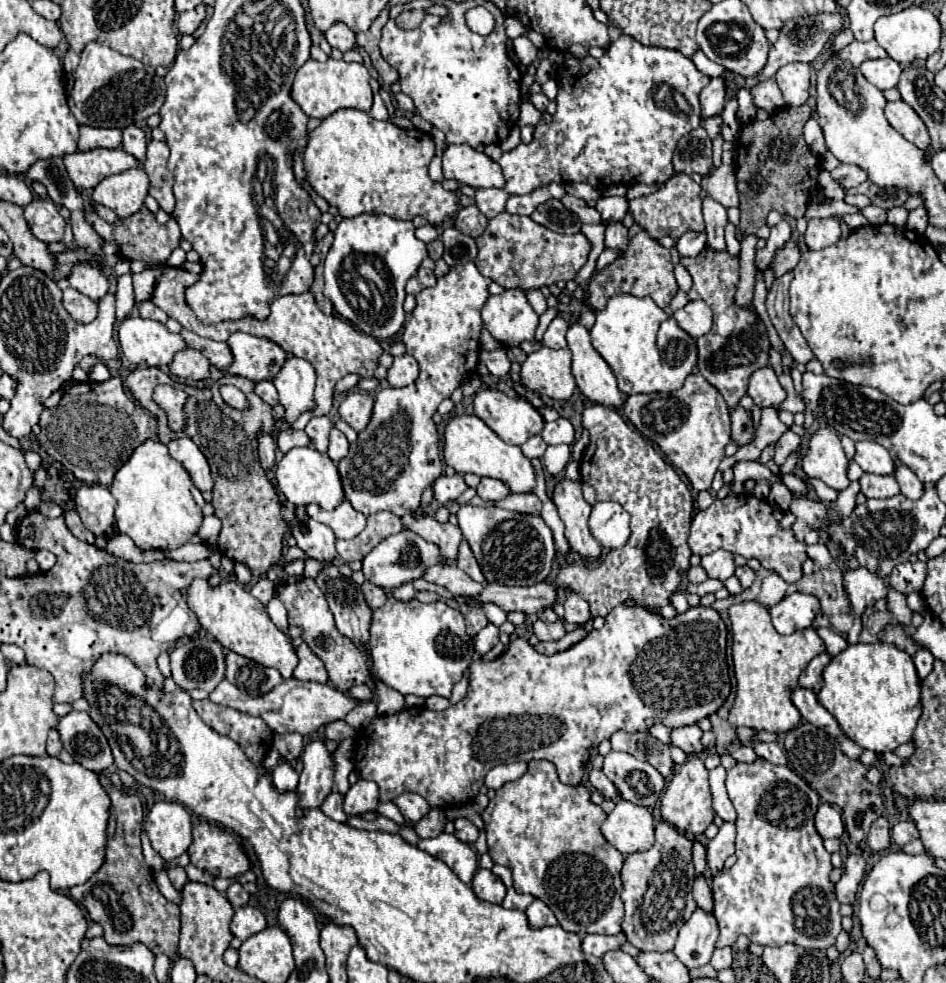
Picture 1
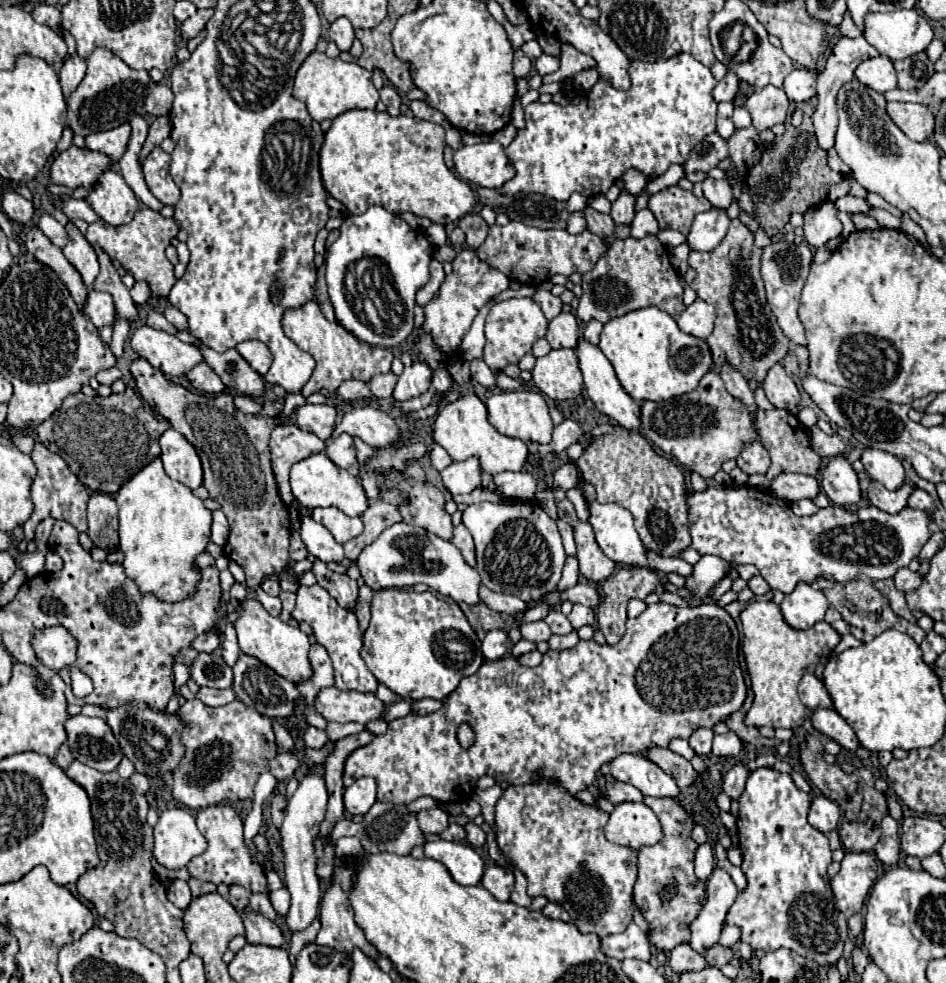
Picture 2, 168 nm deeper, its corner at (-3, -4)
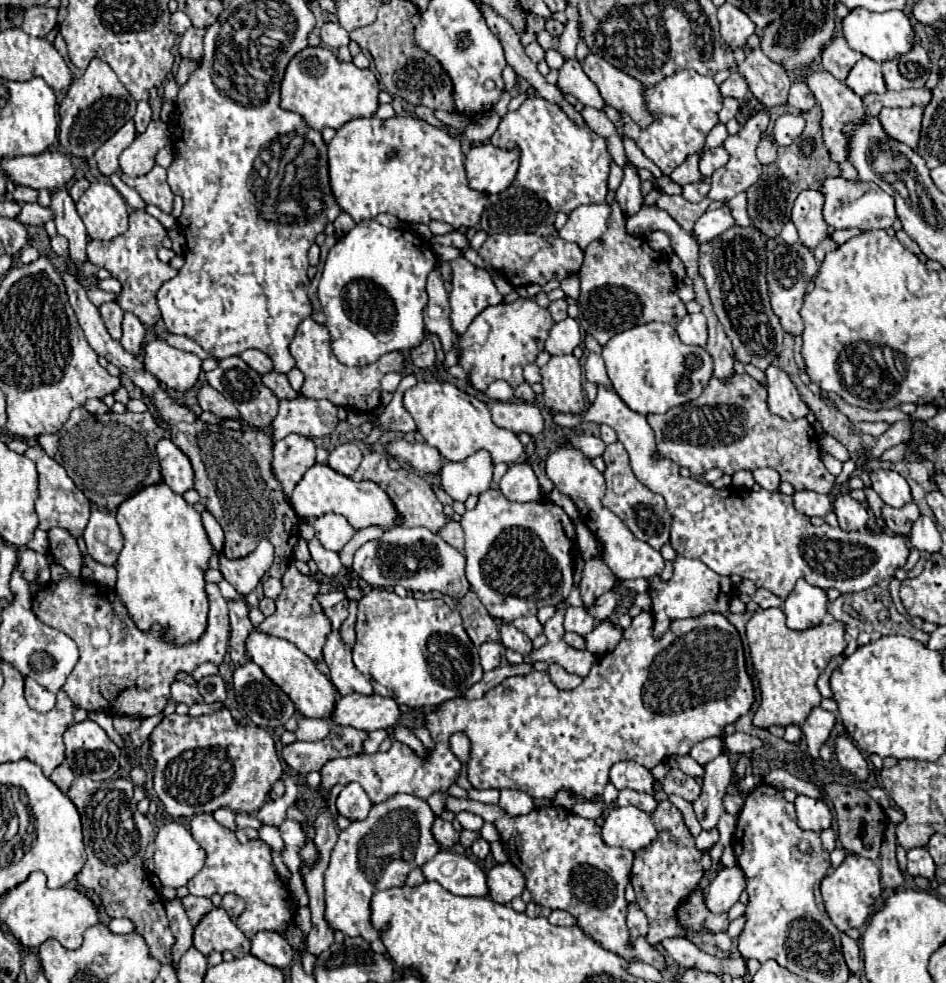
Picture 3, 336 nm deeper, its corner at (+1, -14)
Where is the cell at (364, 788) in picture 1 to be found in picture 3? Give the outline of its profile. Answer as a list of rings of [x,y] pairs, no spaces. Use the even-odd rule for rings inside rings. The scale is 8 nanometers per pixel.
[[[356,782],[346,784],[340,796],[336,798],[336,808],[338,814],[346,816],[348,820],[364,820],[372,808],[372,802],[368,800],[368,794],[364,788]]]

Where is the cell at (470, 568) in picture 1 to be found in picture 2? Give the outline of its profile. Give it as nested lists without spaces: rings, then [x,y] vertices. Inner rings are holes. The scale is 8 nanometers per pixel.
[[[464,524],[456,526],[454,528],[454,538],[452,538],[452,544],[464,554],[464,560],[468,562],[468,566],[476,566],[476,554],[474,554],[474,542],[472,542],[472,536],[470,532],[466,530]]]

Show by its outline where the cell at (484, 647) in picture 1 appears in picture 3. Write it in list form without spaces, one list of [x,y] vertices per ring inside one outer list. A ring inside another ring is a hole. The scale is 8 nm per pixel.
[[[484,642],[480,646],[480,664],[486,672],[500,666],[502,656],[502,644],[500,642]]]

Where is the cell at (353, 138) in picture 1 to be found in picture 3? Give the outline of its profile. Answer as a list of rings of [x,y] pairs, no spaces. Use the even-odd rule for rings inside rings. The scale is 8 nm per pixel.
[[[394,116],[388,120],[356,118],[346,122],[328,144],[330,184],[340,208],[354,218],[354,222],[376,218],[380,212],[392,214],[402,222],[428,224],[432,220],[446,222],[456,230],[472,228],[480,222],[488,196],[468,186],[464,170],[464,154],[460,138],[448,134],[448,130],[436,128],[420,118]]]

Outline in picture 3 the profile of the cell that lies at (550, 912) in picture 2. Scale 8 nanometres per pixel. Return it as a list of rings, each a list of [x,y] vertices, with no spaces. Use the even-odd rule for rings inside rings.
[[[554,910],[548,920],[556,926],[574,926],[576,924],[576,918],[570,912],[562,912],[562,910]]]

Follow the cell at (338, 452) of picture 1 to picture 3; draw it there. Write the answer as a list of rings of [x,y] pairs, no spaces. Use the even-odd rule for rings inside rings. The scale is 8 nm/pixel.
[[[348,442],[348,444],[340,444],[336,446],[330,456],[328,456],[328,466],[334,468],[336,472],[344,474],[344,476],[354,476],[356,468],[360,466],[362,460],[362,452],[356,444]]]

